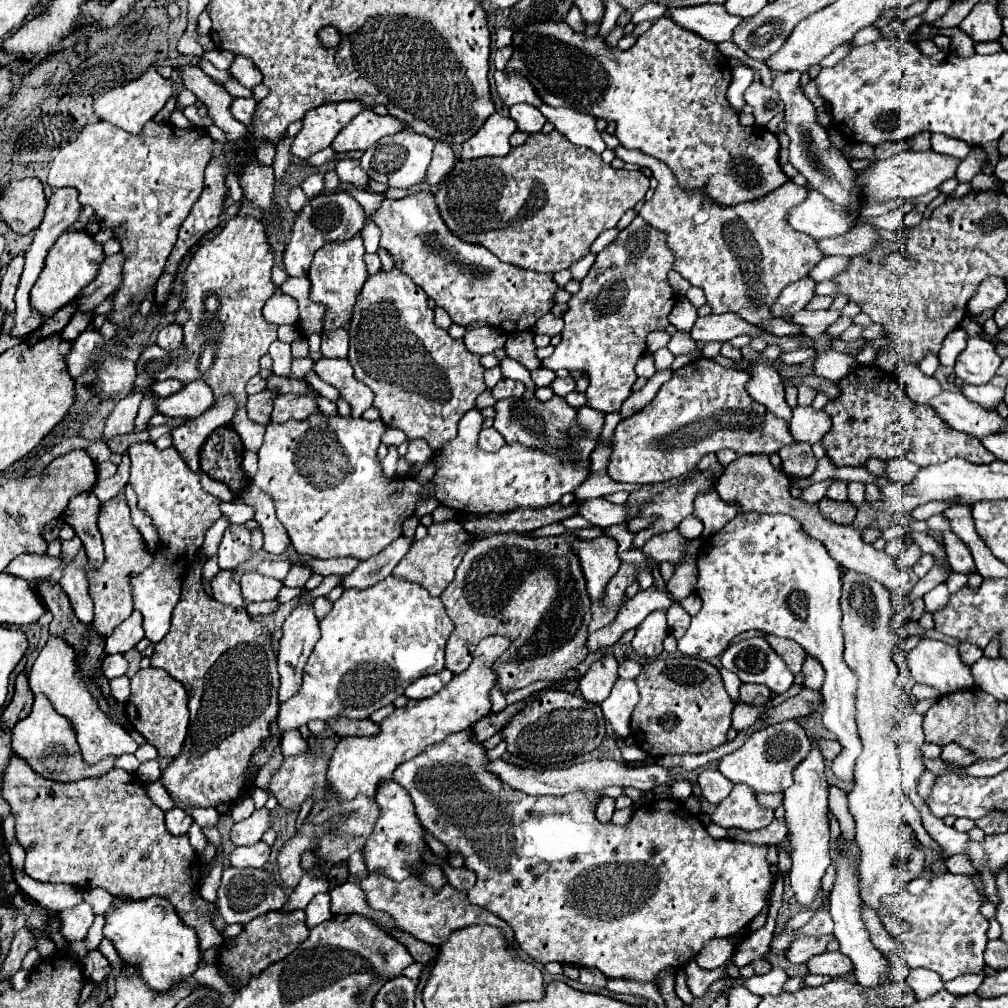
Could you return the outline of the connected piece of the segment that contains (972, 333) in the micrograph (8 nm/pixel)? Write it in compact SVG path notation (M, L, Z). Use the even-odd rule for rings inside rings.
M965 317L960 327L968 334L968 344L956 358L954 372L964 384L986 384L1000 368L1002 358L996 354L994 344L980 336L982 328L977 323Z

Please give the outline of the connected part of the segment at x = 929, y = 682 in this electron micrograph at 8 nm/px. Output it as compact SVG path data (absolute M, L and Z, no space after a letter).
M922 640L914 650L910 650L906 654L906 662L908 662L908 668L912 672L912 678L918 684L926 684L926 686L934 688L940 696L946 696L952 692L962 692L962 690L976 686L970 666L960 660L958 648L950 646L942 640Z

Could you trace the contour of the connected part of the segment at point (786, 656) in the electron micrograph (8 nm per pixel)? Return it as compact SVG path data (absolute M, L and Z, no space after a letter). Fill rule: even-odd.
M766 636L768 644L772 644L772 648L776 650L776 654L786 662L786 666L790 668L790 672L796 676L802 668L804 662L804 648L800 648L800 644L796 644L790 638L778 638L778 636Z

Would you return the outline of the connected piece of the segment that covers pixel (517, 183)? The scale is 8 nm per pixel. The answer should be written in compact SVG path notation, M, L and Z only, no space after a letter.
M554 130L552 134L532 134L526 144L514 148L504 158L458 160L438 186L436 206L448 230L464 242L492 250L502 262L554 274L584 258L594 240L604 230L614 228L622 214L644 198L648 186L650 182L642 172L616 170L604 164L600 154L572 144L564 134Z

